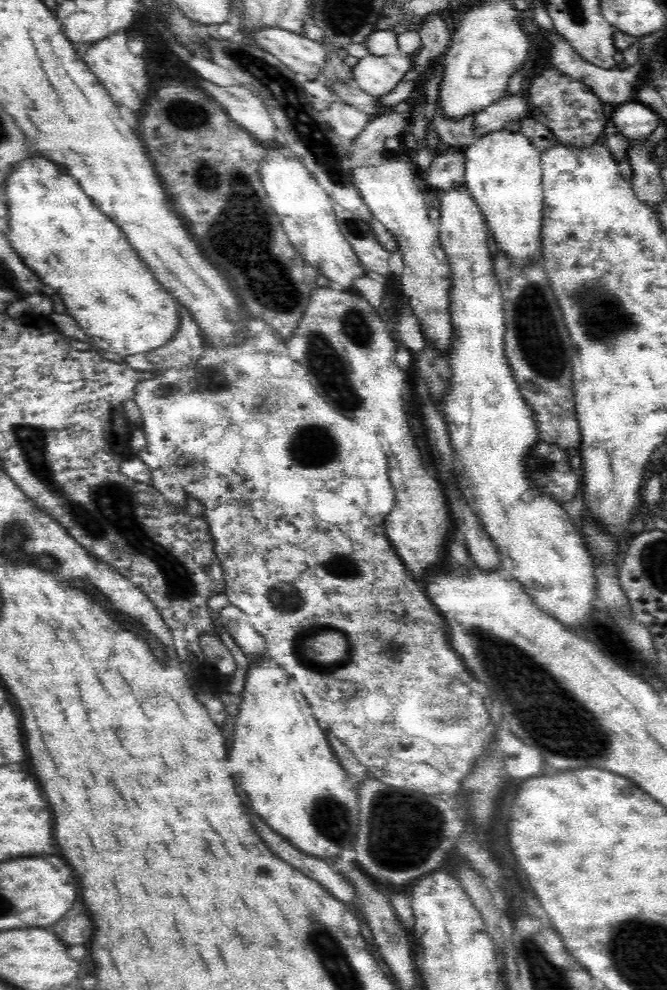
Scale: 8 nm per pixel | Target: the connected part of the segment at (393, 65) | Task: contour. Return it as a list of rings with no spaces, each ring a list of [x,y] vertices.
[[[409,55],[374,56],[361,58],[352,68],[357,86],[371,96],[380,98],[396,88],[402,77],[414,68]]]

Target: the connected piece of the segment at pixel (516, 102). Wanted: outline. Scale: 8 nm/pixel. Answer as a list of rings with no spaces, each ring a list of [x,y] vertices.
[[[518,95],[506,97],[475,114],[474,128],[472,128],[474,137],[478,139],[492,134],[492,132],[504,130],[506,123],[510,123],[512,120],[522,123],[526,116],[534,118],[534,113],[535,111],[526,105],[524,98],[520,98]]]

